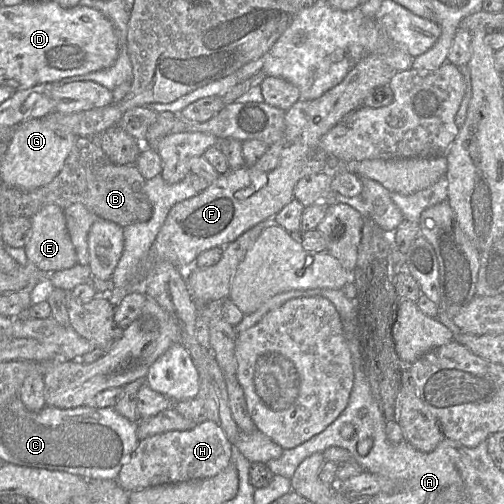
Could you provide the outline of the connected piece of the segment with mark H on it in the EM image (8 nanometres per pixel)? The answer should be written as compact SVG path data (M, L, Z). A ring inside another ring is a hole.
M206 420L185 431L168 431L139 441L117 478L126 491L211 478L231 462L232 443L218 423Z

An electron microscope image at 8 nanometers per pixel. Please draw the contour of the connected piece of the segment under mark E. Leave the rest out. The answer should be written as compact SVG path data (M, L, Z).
M49 204L30 220L31 234L24 246L30 264L45 272L62 271L77 264L61 207Z

